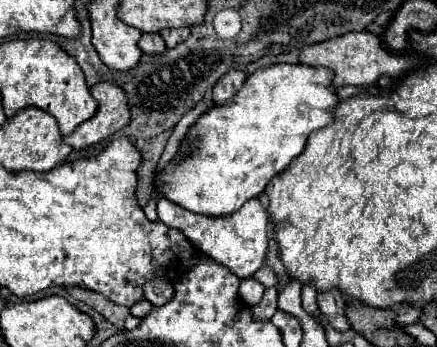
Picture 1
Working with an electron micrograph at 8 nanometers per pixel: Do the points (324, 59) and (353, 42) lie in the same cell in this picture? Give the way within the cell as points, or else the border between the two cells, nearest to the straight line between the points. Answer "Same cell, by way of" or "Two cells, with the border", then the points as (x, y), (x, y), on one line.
Same cell, by way of (331, 57), (343, 46)

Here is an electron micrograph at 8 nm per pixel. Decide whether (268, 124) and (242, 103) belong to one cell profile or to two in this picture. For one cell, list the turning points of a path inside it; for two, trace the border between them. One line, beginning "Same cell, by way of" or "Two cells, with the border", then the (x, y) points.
Same cell, by way of (253, 114)

